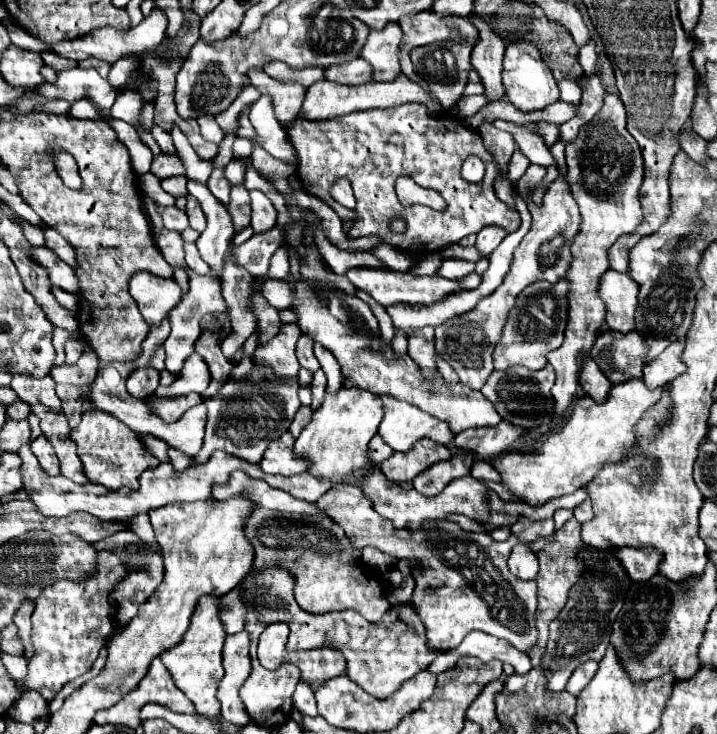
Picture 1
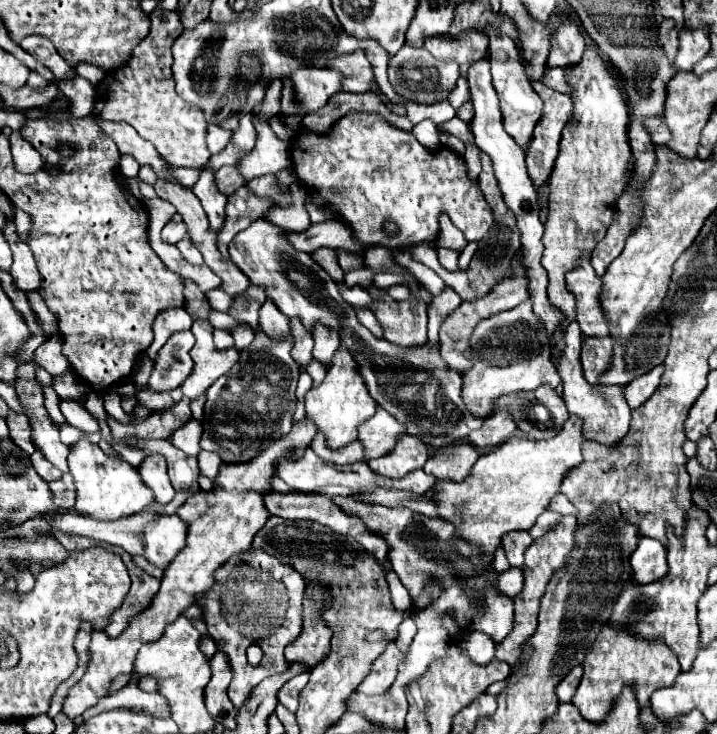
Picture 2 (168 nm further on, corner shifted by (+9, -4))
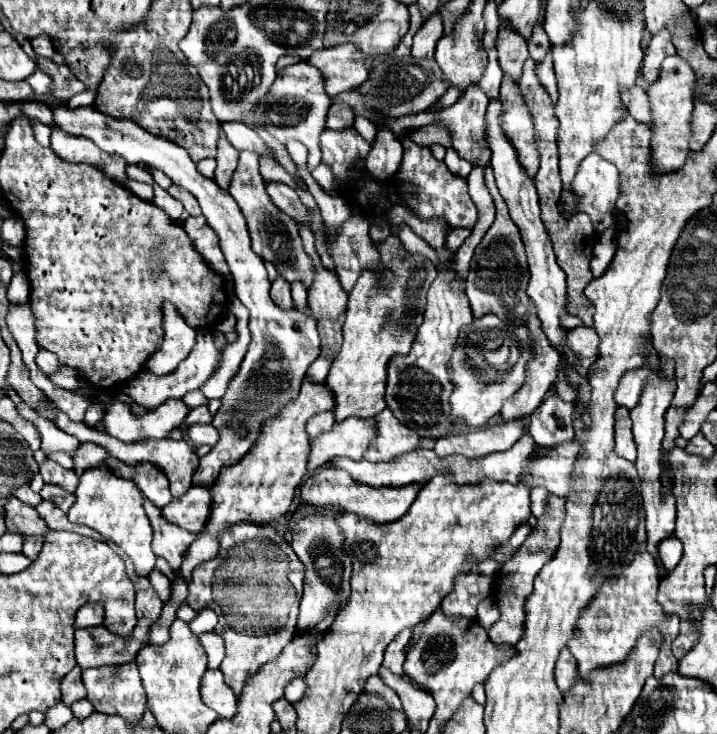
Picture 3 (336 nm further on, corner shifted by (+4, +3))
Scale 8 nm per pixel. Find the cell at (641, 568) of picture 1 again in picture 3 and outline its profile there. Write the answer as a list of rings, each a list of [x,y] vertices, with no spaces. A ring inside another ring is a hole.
[[[674,536],[664,540],[658,550],[660,550],[660,558],[662,558],[666,570],[672,570],[678,564],[678,560],[682,558],[682,542],[678,542],[678,538],[674,538]]]

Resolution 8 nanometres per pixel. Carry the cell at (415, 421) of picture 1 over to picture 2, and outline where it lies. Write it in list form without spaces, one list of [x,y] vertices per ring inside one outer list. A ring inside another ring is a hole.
[[[377,407],[377,413],[359,427],[359,441],[365,445],[365,461],[391,453],[401,435],[407,435],[407,427],[389,411]]]

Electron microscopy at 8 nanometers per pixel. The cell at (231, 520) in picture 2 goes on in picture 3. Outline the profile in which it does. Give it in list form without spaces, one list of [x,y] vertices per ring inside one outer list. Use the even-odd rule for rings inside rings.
[[[306,376],[306,382],[302,382],[298,398],[292,404],[284,406],[278,416],[268,418],[262,424],[262,434],[258,436],[258,442],[254,442],[254,446],[250,448],[250,454],[246,454],[246,458],[242,458],[242,462],[222,468],[222,474],[210,488],[210,492],[212,492],[210,520],[206,524],[206,530],[200,532],[198,540],[184,554],[184,562],[180,566],[180,576],[172,582],[172,600],[164,606],[162,616],[150,630],[152,644],[164,644],[170,638],[170,626],[176,620],[178,608],[186,600],[186,580],[184,578],[190,578],[194,566],[198,566],[200,562],[206,562],[206,560],[212,560],[218,556],[218,534],[222,530],[232,528],[234,524],[238,524],[242,520],[256,522],[256,524],[272,522],[272,520],[278,520],[280,516],[284,516],[286,512],[290,512],[296,488],[304,482],[304,476],[306,476],[306,456],[308,456],[308,448],[310,448],[310,444],[308,444],[310,438],[306,434],[306,422],[314,414],[332,410],[332,408],[334,408],[334,396],[330,394],[330,390],[326,390],[326,386],[322,386],[322,384],[310,382]]]

